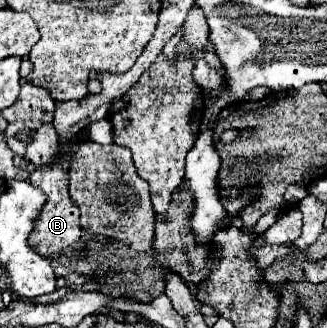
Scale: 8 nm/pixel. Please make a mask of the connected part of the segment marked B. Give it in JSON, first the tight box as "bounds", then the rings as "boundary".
{"bounds":[28,161,80,259],"boundary":[[[60,161],[58,165],[50,165],[50,167],[42,167],[42,169],[36,169],[32,175],[30,175],[30,183],[44,191],[46,195],[46,203],[44,203],[44,209],[36,215],[36,225],[28,237],[28,245],[40,253],[42,257],[46,259],[52,259],[56,257],[60,251],[64,251],[66,247],[70,247],[72,243],[76,243],[80,239],[80,223],[78,223],[78,217],[80,217],[80,211],[76,205],[72,205],[72,199],[68,195],[68,165],[64,161]]]}

